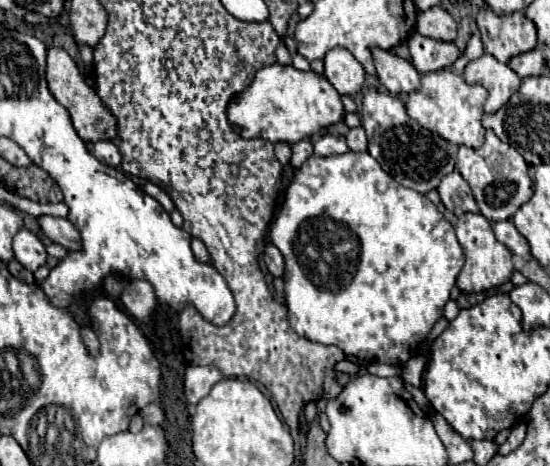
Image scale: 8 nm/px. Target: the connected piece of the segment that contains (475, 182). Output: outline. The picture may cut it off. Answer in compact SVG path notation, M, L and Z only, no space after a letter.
M490 129L486 131L486 141L482 147L470 149L462 145L458 149L456 169L468 181L474 199L480 207L480 213L490 221L512 219L512 215L520 209L520 205L524 205L534 193L534 185L528 175L528 163L524 161L524 157L514 147L500 141Z

